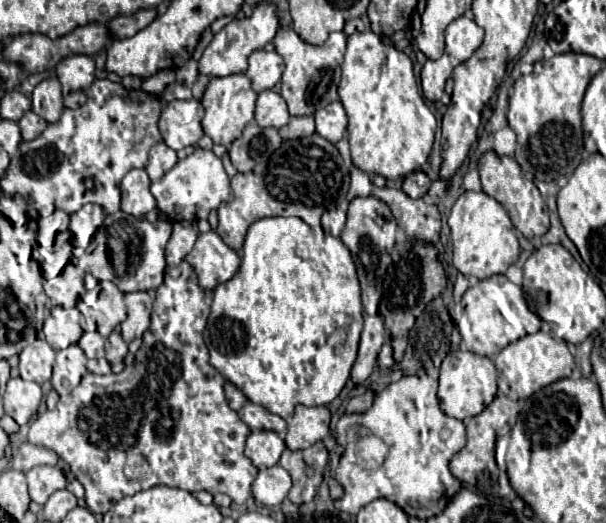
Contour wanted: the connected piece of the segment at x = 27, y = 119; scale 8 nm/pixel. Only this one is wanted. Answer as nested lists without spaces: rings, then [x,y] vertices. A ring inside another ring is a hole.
[[[27,111],[23,115],[23,119],[19,121],[19,127],[21,127],[21,135],[25,141],[31,141],[31,139],[37,139],[45,127],[47,127],[47,121],[43,121],[39,115],[35,115],[33,111]]]

